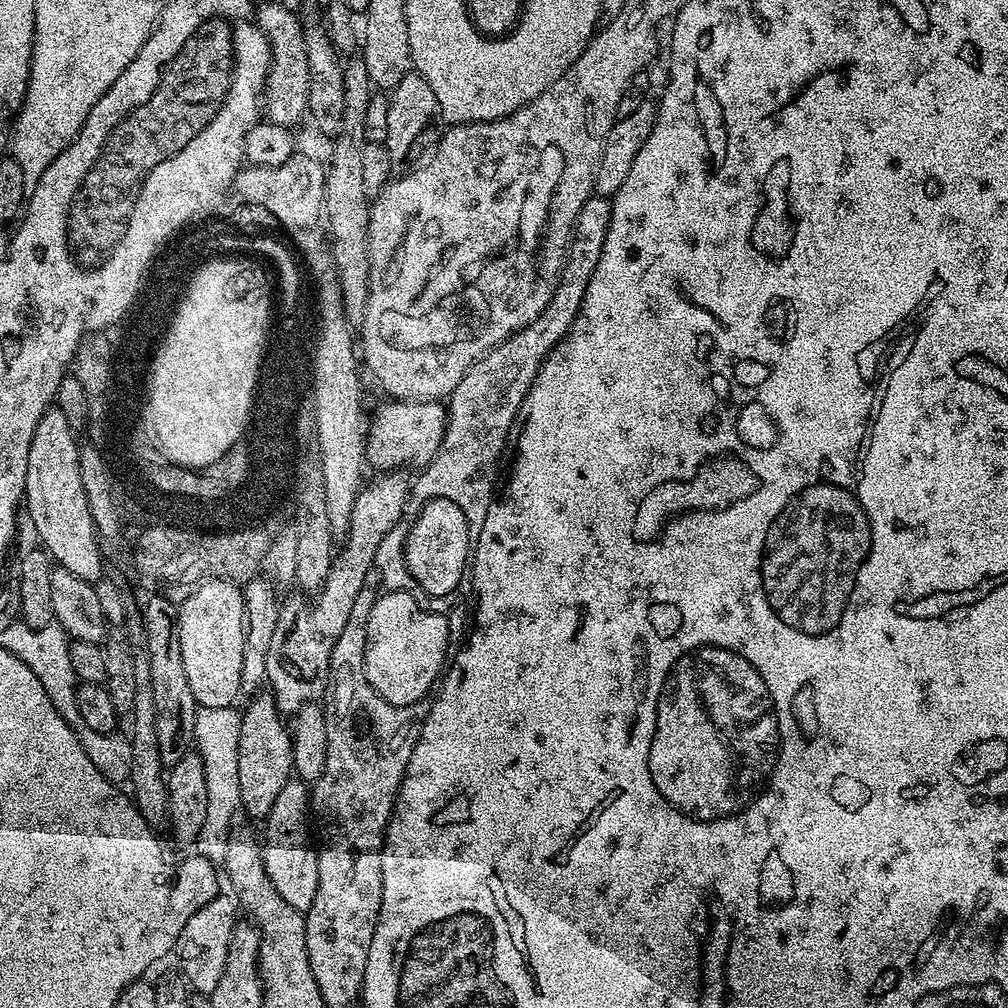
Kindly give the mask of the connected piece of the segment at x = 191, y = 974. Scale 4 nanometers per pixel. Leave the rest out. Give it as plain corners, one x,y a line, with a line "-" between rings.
218,894
206,906
193,914
190,922
182,930
175,951
180,952
180,964
183,975
196,994
210,994
218,986
218,978
222,978
224,967
228,961
228,950
232,947
232,932
238,923
238,905
235,896

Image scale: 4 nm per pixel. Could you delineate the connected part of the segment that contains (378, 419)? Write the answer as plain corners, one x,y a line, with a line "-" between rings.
386,400
369,420
365,435
365,461
377,471
395,471
410,464
423,467
439,450
448,427
448,412
439,401

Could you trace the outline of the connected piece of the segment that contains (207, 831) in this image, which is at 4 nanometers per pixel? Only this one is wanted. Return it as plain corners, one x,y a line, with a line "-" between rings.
200,708
194,726
194,748
200,757
206,782
206,822
194,841
194,848
205,860
223,861
228,833
241,811
238,790
238,738
241,713
231,708

